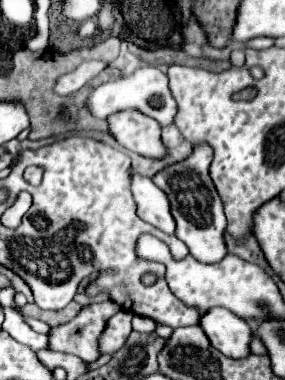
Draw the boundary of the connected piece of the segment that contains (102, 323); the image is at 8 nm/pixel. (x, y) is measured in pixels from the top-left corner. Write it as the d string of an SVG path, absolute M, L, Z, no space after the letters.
M110 300L84 306L76 318L52 328L50 350L76 354L86 362L96 362L100 358L100 336L118 310L120 308Z

